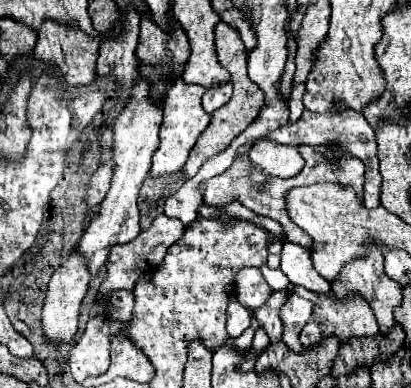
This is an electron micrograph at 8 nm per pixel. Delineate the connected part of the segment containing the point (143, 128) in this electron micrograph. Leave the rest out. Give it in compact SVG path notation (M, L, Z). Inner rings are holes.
M137 80L135 88L131 90L131 98L127 106L121 110L121 114L115 118L113 126L113 162L115 162L115 174L111 182L111 190L105 198L105 202L99 206L97 216L89 222L77 252L87 260L87 268L91 278L97 276L101 266L109 258L109 250L115 244L131 242L139 232L139 210L137 210L137 194L141 188L143 178L151 170L151 156L159 146L159 126L163 120L163 108L155 106L155 102L149 98L149 86L145 80Z

